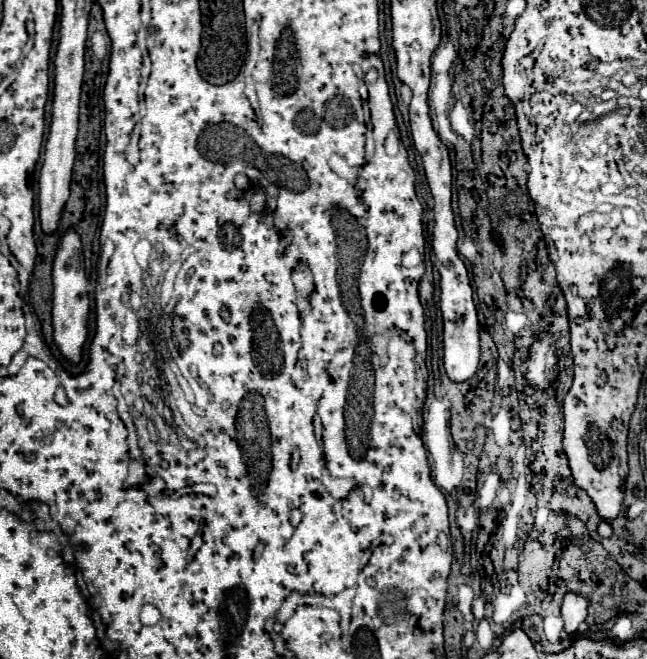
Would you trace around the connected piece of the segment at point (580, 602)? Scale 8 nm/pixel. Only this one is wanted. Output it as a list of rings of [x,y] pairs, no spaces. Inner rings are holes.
[[[566,593],[562,601],[562,619],[564,619],[564,629],[566,633],[576,633],[578,625],[586,619],[586,607],[588,601],[578,595],[578,593]]]

